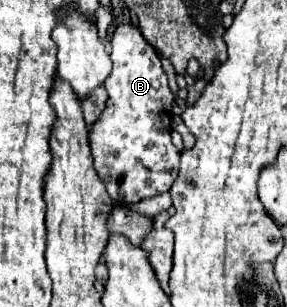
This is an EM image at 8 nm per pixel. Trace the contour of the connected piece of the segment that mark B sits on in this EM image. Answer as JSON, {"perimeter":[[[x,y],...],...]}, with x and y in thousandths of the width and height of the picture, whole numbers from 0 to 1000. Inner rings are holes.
{"perimeter":[[[460,75],[411,81],[383,134],[390,134],[383,192],[397,205],[397,225],[362,264],[362,283],[376,296],[376,336],[369,336],[355,381],[314,420],[314,479],[321,479],[328,531],[348,531],[334,537],[334,557],[348,583],[369,596],[376,635],[418,661],[474,661],[502,642],[537,642],[537,635],[592,622],[599,596],[620,577],[627,492],[606,479],[599,446],[592,446],[592,381],[599,381],[592,355],[613,316],[585,290],[578,238],[564,225],[544,160],[495,121],[474,81]]]}

